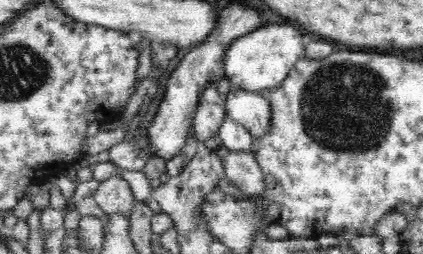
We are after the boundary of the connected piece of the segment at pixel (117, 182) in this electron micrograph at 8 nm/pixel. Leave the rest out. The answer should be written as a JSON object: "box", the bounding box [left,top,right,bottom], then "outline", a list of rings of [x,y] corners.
{"box":[93,176,135,220],"outline":[[[113,176],[98,182],[93,197],[100,208],[109,215],[122,215],[128,220],[131,217],[135,196],[124,177]]]}

